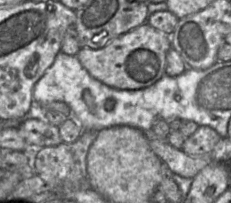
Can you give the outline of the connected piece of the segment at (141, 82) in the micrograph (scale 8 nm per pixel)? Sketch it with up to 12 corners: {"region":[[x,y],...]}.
{"region":[[144,23],[102,48],[82,47],[87,72],[119,90],[165,75],[170,35]]}

